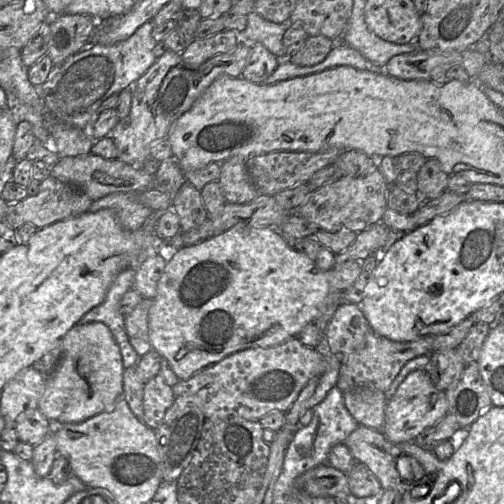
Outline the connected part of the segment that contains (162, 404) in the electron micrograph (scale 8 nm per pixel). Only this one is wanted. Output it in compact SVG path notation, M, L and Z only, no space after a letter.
M158 374L144 385L143 416L141 420L149 428L157 428L174 400L172 387Z

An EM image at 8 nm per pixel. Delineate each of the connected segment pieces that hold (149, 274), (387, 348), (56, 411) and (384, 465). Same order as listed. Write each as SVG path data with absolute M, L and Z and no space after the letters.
M167 253L147 258L136 269L132 289L147 299L153 299L157 293L157 284L168 260Z
M369 328L365 336L365 346L342 361L336 386L342 393L360 386L370 386L384 392L409 360L431 354L433 338L434 336L423 336L413 341L396 342Z
M102 322L76 324L62 339L61 360L51 374L46 377L45 387L38 403L39 410L48 420L63 424L80 423L101 412L112 411L118 399L123 397L123 361L120 348L110 329Z
M359 425L344 441L354 459L365 464L378 478L384 490L394 489L402 495L412 492L413 483L400 479L397 460L404 452L390 442L382 431Z

